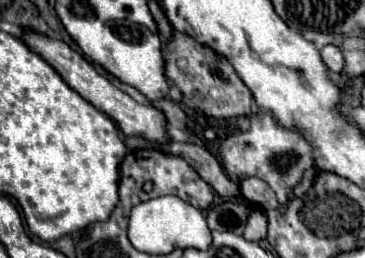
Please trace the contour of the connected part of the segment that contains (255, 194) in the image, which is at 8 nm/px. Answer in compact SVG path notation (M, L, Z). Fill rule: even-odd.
M254 176L240 182L240 192L248 202L256 204L262 210L272 210L278 206L278 200L276 200L272 188L264 180L258 180Z

